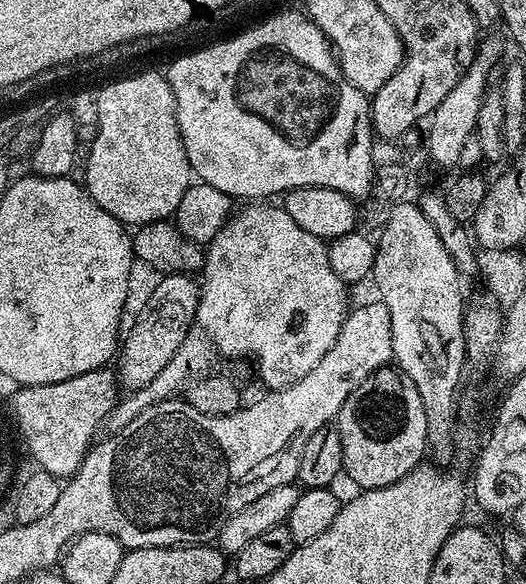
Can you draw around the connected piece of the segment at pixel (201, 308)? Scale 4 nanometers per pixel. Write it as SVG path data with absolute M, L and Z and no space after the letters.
M257 201L242 206L245 208L230 215L219 233L215 233L213 240L205 247L205 283L203 279L200 284L201 300L183 345L179 345L175 357L171 357L167 366L152 381L147 381L145 387L118 398L113 412L101 423L102 436L119 433L119 429L131 425L131 421L135 421L143 409L151 409L151 405L159 401L180 396L190 380L210 370L209 350L212 347L229 359L237 359L240 355L245 359L253 359L258 377L266 383L264 386L270 391L278 391L290 387L299 381L299 377L307 377L307 373L311 373L311 369L323 361L327 349L335 345L343 321L351 310L350 288L331 267L328 260L331 251L325 248L328 247L326 240L307 233L307 229L299 229L299 225L295 225L294 219L285 212L284 206L269 205L268 202Z

